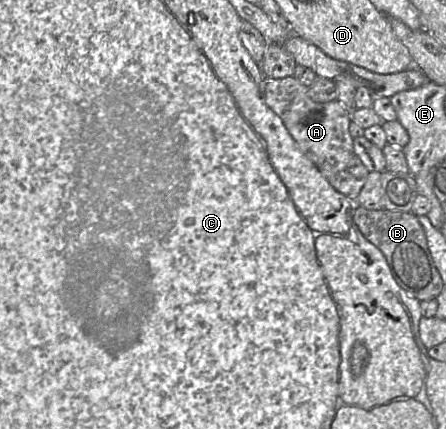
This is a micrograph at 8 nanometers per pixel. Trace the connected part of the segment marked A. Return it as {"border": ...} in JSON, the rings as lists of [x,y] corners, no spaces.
{"border":[[[267,78],[262,81],[262,92],[266,105],[282,120],[298,148],[318,168],[327,181],[338,192],[356,201],[369,171],[353,149],[349,133],[352,122],[351,110],[338,100],[318,103],[307,95],[308,87],[297,78]]]}

